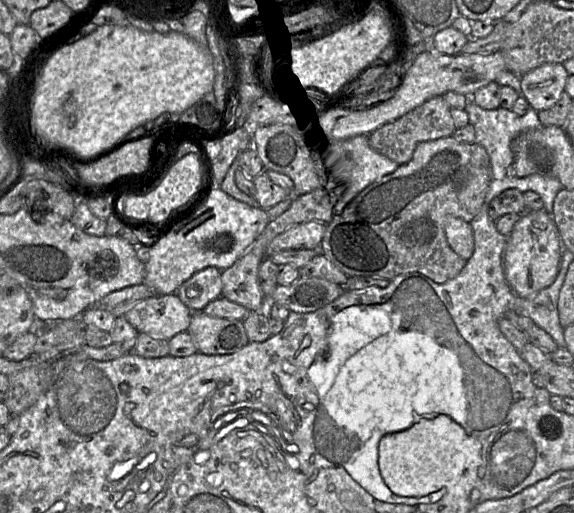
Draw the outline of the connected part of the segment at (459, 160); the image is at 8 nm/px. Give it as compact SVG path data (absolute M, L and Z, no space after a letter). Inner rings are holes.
M452 135L448 137L438 138L436 140L429 140L420 142L413 153L410 161L401 164L391 174L383 176L381 179L368 185L360 190L344 207L336 209L325 224L325 232L321 242L321 252L344 274L351 276L371 276L381 277L391 280L392 278L411 272L419 272L436 283L444 283L456 277L466 264L466 260L456 254L450 247L445 235L445 221L448 217L461 218L470 223L472 219L479 212L484 203L491 181L491 164L490 158L485 148L477 143L465 143L456 140Z

